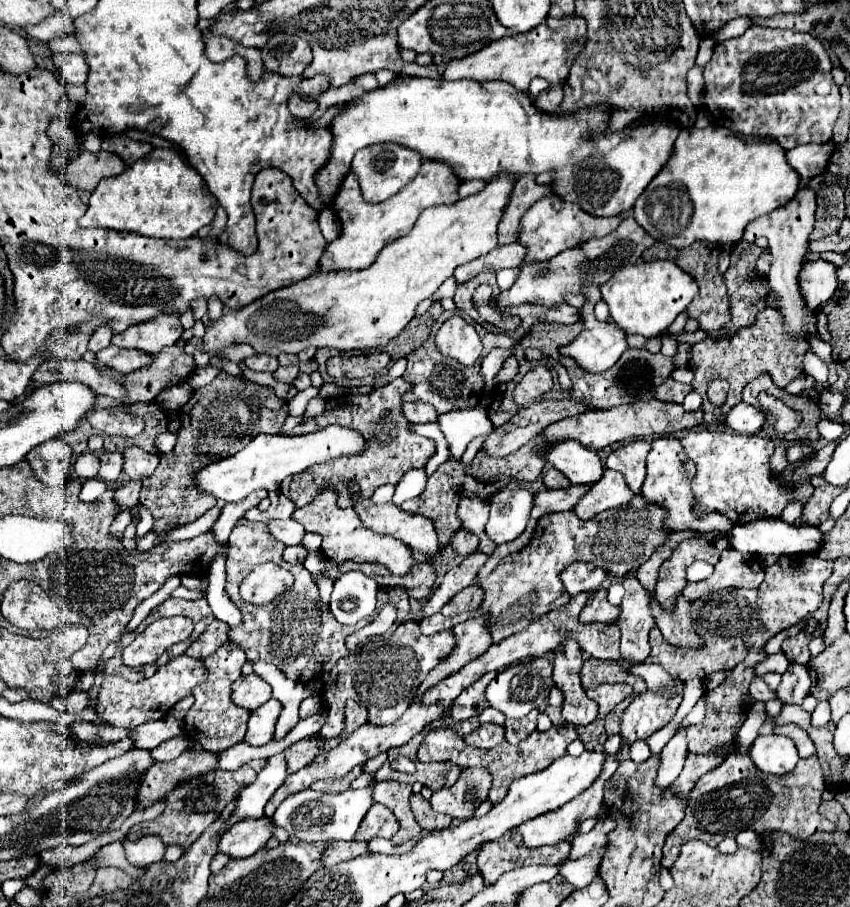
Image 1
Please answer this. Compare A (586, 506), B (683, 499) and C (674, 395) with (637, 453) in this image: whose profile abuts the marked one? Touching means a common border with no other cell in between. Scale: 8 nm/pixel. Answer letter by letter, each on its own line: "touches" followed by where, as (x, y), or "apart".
A: touches (623, 478)
B: touches (646, 468)
C: apart

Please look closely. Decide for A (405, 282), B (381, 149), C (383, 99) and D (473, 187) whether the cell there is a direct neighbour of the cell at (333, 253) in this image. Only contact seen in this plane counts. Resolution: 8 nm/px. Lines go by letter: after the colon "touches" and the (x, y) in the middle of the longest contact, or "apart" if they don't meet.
A: touches (390, 242)
B: touches (390, 196)
C: touches (445, 164)
D: touches (458, 190)

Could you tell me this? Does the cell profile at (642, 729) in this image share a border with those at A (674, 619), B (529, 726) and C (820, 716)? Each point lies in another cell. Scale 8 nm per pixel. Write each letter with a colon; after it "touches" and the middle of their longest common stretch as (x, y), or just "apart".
A: apart
B: apart
C: apart

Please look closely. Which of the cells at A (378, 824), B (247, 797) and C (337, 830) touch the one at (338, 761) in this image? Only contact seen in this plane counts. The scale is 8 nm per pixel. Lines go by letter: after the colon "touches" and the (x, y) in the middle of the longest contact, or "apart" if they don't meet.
A: apart
B: touches (273, 794)
C: touches (287, 797)

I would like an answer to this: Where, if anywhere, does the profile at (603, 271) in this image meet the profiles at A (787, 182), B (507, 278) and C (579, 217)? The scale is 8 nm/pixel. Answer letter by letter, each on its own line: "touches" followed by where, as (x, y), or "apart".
A: touches (643, 228)
B: touches (515, 280)
C: touches (575, 246)

